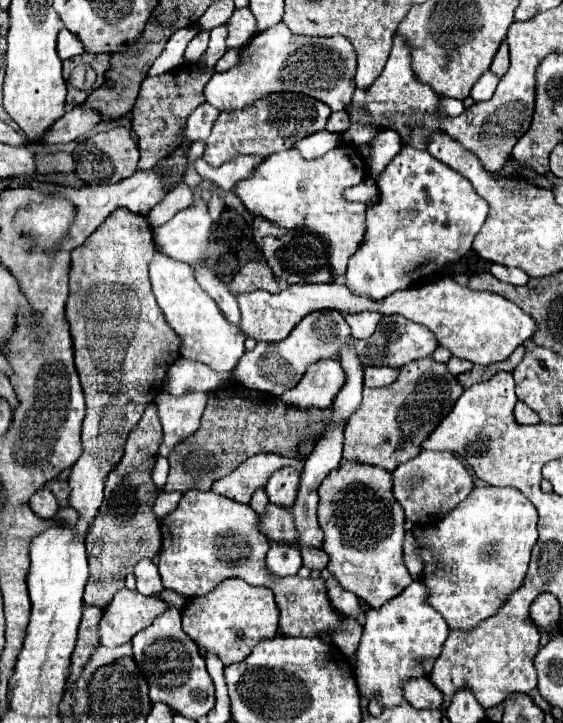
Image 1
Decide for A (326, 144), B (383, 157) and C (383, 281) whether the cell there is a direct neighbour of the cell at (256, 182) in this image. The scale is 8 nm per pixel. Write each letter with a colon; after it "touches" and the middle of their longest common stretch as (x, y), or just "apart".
A: touches (316, 157)
B: touches (366, 167)
C: touches (361, 242)

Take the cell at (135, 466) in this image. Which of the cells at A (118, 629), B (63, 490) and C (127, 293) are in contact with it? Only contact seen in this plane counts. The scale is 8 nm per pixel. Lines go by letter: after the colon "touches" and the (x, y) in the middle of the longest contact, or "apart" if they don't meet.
A: touches (113, 597)
B: apart
C: touches (115, 467)

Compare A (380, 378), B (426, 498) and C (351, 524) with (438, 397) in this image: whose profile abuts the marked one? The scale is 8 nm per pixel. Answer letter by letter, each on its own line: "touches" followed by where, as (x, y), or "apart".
A: touches (385, 385)
B: touches (407, 460)
C: touches (368, 464)

